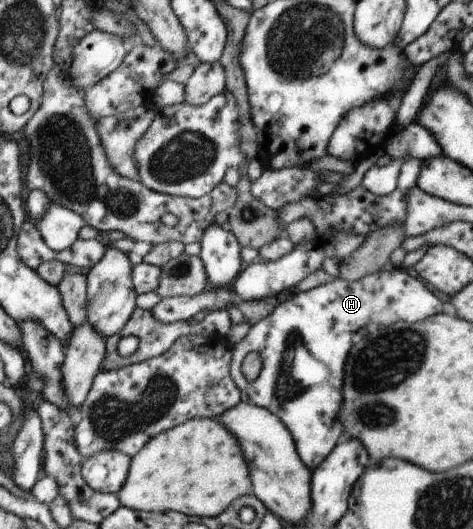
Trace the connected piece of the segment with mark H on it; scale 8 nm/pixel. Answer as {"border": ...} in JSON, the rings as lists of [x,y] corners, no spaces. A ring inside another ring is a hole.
{"border":[[[387,266],[372,274],[366,274],[358,281],[331,278],[322,285],[296,292],[290,299],[279,303],[268,317],[249,327],[242,340],[232,346],[231,377],[235,385],[244,390],[250,402],[270,410],[283,422],[294,439],[295,451],[300,461],[310,471],[314,471],[330,455],[334,445],[342,437],[340,433],[343,427],[336,419],[336,411],[342,401],[342,365],[352,345],[352,335],[370,321],[376,321],[376,327],[392,325],[397,321],[418,323],[446,309],[447,304],[439,294],[421,278],[411,277],[406,269],[401,267]],[[312,359],[324,367],[318,369]]]}

